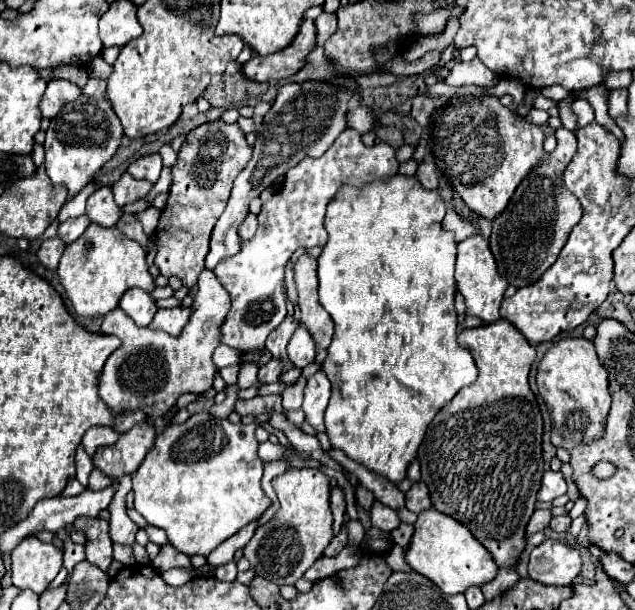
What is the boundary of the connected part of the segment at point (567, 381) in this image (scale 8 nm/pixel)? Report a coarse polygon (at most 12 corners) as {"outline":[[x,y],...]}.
{"outline":[[585,337],[559,339],[537,367],[569,451],[603,437],[611,395]]}

